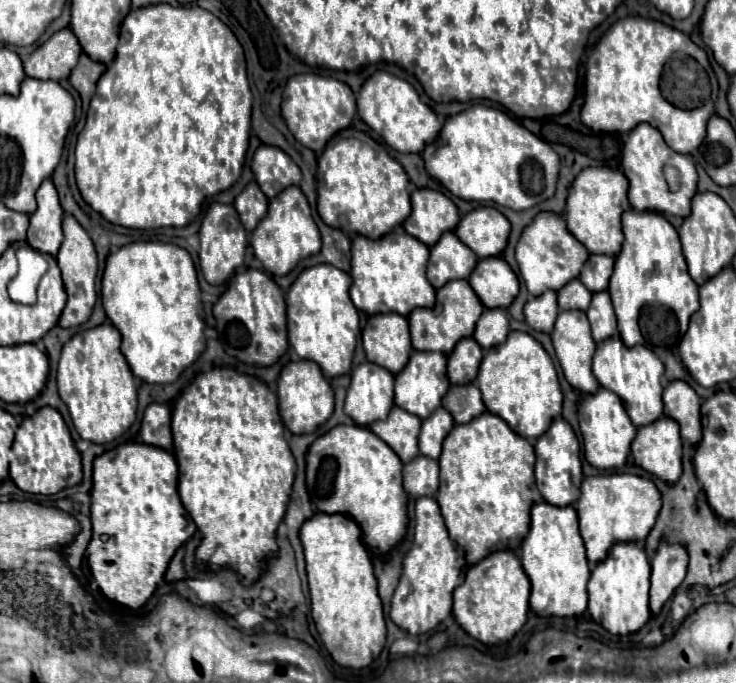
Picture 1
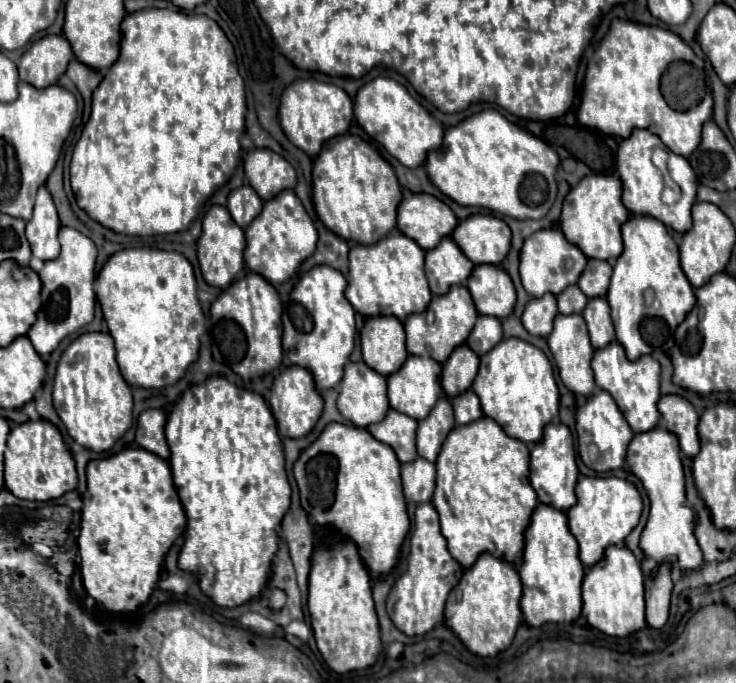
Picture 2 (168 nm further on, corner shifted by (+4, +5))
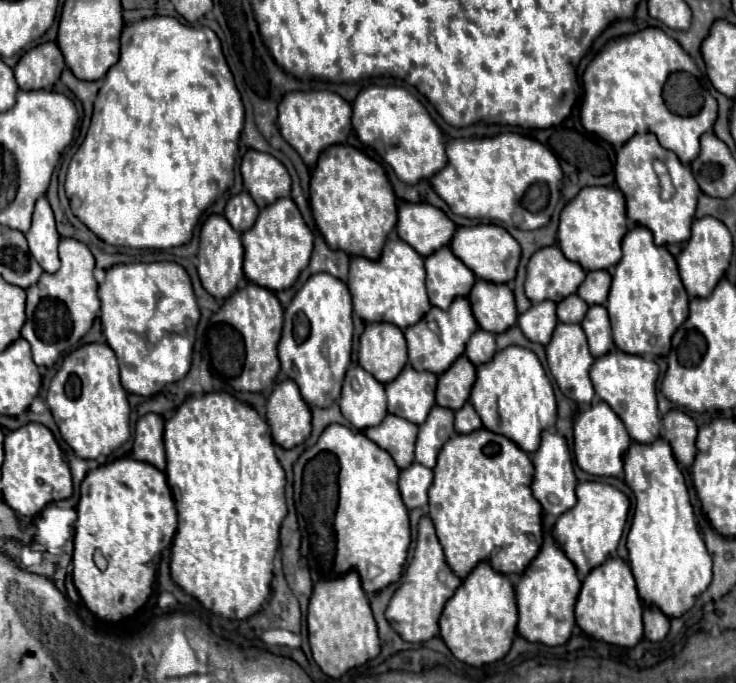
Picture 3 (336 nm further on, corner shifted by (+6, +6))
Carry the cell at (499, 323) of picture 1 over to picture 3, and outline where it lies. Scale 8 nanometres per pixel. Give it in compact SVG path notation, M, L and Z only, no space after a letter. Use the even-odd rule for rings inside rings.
M477 330L471 340L467 342L467 348L465 348L465 356L475 364L483 364L483 362L489 362L495 354L497 346L495 346L495 334L487 332L487 330Z

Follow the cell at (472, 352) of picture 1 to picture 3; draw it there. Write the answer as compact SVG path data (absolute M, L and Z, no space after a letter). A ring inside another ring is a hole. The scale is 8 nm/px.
M459 356L447 372L439 374L437 382L437 404L457 410L461 408L471 392L471 386L475 382L475 364L467 360L467 356Z

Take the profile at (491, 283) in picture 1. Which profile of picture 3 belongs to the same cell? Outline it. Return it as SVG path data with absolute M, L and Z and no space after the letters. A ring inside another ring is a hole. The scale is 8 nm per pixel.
M477 280L469 292L469 302L479 326L487 332L505 332L517 322L515 296L507 284Z

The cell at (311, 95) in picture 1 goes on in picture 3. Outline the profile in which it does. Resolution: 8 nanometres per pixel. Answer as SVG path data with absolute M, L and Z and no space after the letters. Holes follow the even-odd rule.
M297 90L289 92L279 104L279 130L281 136L299 152L307 166L315 166L321 150L331 144L345 142L351 130L351 104L343 100L337 92L329 90Z

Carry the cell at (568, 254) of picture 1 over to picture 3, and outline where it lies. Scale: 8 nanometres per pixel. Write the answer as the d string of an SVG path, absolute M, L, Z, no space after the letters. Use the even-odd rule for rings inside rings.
M559 246L539 248L527 264L525 294L531 302L553 300L559 302L577 292L585 280L585 270L563 256Z

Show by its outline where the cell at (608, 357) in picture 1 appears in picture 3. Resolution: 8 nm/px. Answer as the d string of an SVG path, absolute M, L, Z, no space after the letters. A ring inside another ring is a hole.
M619 350L607 352L607 356L597 358L591 366L595 392L619 414L619 418L625 422L629 436L641 444L649 444L651 440L659 438L661 416L657 404L658 377L659 366L653 360L647 360L643 356L631 356Z

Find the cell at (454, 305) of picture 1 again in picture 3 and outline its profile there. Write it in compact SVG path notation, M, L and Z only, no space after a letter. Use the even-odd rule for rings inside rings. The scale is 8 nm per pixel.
M459 296L459 300L455 300L455 304L451 304L451 308L447 310L433 306L417 324L403 330L409 348L409 364L413 368L429 370L435 374L445 372L453 364L453 360L463 354L465 344L475 330L479 330L479 326L477 320L473 318L471 306L467 304L467 298Z

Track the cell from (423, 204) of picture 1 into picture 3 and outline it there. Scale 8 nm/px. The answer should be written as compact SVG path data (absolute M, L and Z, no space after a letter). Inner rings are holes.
M401 202L397 234L421 256L447 246L455 232L455 222L439 208L427 202Z

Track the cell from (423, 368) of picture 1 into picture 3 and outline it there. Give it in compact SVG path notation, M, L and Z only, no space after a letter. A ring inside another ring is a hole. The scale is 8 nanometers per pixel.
M407 364L395 380L385 384L387 410L413 424L421 424L435 404L435 384L437 376L433 372L415 370Z

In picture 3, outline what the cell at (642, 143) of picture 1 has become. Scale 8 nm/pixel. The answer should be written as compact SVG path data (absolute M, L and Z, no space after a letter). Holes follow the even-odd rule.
M651 132L635 134L631 140L627 140L627 144L623 144L623 148L617 152L615 182L617 182L617 188L625 194L627 218L641 226L647 226L655 236L655 244L665 246L673 242L685 242L689 238L691 222L693 222L695 206L697 206L697 196L699 196L699 186L691 170L685 168L671 150L665 150L655 138L655 134ZM653 158L665 160L671 182L677 190L669 202L663 202L659 196L659 178L653 170Z

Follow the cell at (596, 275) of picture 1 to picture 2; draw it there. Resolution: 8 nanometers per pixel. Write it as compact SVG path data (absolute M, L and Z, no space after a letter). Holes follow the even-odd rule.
M589 259L585 273L579 279L579 289L589 297L605 297L609 289L609 277L611 277L611 265L609 261L599 261L599 259Z

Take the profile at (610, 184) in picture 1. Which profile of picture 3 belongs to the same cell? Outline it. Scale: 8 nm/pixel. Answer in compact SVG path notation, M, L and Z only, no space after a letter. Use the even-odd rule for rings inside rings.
M585 186L567 202L559 216L557 244L561 252L583 266L583 270L607 270L619 262L621 240L627 232L627 214L623 194L613 186Z

